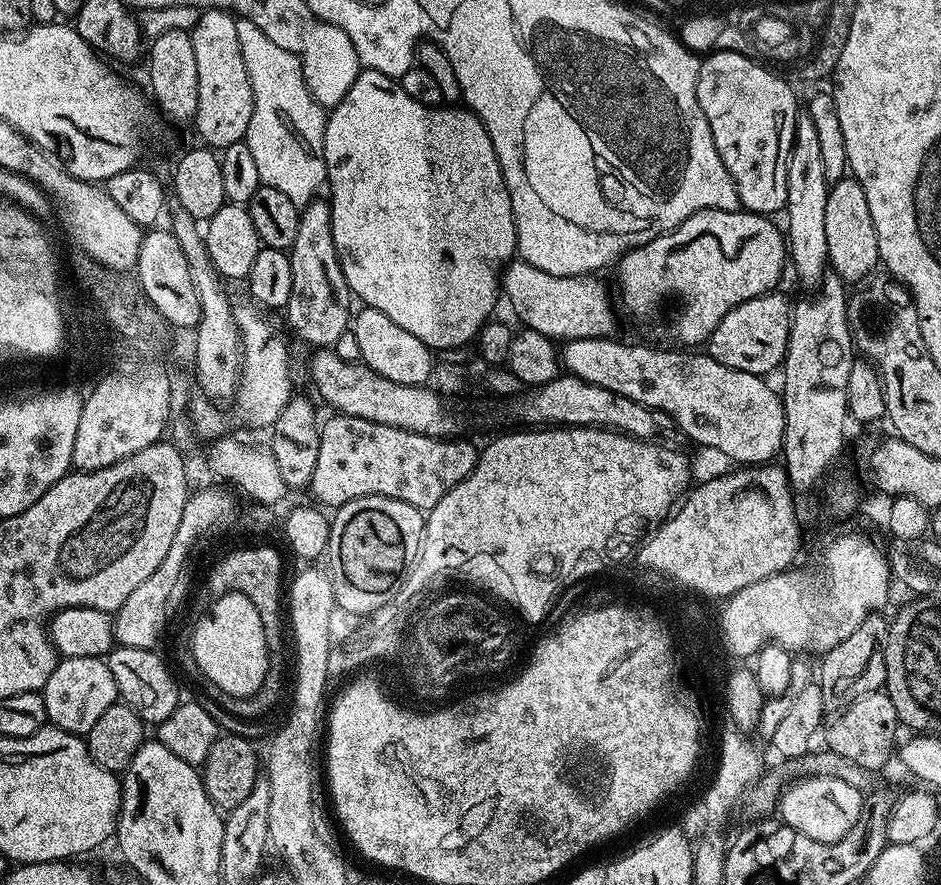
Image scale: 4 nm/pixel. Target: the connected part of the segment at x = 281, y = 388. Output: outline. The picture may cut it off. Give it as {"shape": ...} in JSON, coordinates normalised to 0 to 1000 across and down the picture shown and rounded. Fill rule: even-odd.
{"shape":[[[264,344],[257,345],[256,348],[254,345],[253,348],[257,424],[255,437],[249,449],[249,458],[251,456],[252,463],[259,469],[261,478],[284,485],[292,480],[295,468],[300,468],[300,463],[312,446],[310,411],[306,408],[305,386],[293,376],[292,368],[281,358],[284,356],[275,347]]]}

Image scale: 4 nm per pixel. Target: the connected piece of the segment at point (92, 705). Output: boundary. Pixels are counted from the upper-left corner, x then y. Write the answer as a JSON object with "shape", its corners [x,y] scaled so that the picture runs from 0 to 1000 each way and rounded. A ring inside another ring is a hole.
{"shape":[[[101,741],[100,744],[74,744],[67,742],[61,749],[57,762],[49,766],[49,775],[45,780],[47,792],[49,793],[49,807],[51,808],[51,818],[56,823],[65,823],[80,832],[92,833],[94,826],[117,802],[117,798],[124,794],[125,788],[123,776],[121,775],[121,762],[117,762],[117,753],[114,745]]]}

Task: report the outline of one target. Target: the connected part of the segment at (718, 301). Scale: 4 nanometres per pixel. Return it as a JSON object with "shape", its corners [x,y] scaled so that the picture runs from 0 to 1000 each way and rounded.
{"shape":[[[742,237],[716,261],[695,269],[680,280],[671,280],[659,290],[659,304],[655,307],[655,321],[659,324],[659,339],[664,350],[682,369],[693,374],[694,385],[709,386],[714,391],[747,390],[759,368],[763,368],[780,346],[821,329],[833,303],[835,307],[834,263],[830,259],[828,262],[816,249],[819,247],[815,243],[794,237]]]}

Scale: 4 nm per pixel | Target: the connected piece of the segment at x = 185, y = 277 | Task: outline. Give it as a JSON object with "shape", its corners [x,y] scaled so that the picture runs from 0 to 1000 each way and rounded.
{"shape":[[[166,255],[153,262],[151,282],[147,285],[147,296],[142,304],[142,315],[148,321],[148,329],[167,348],[184,372],[207,372],[213,362],[213,338],[202,314],[202,301],[198,301],[198,287],[189,278],[189,269],[177,256]]]}

